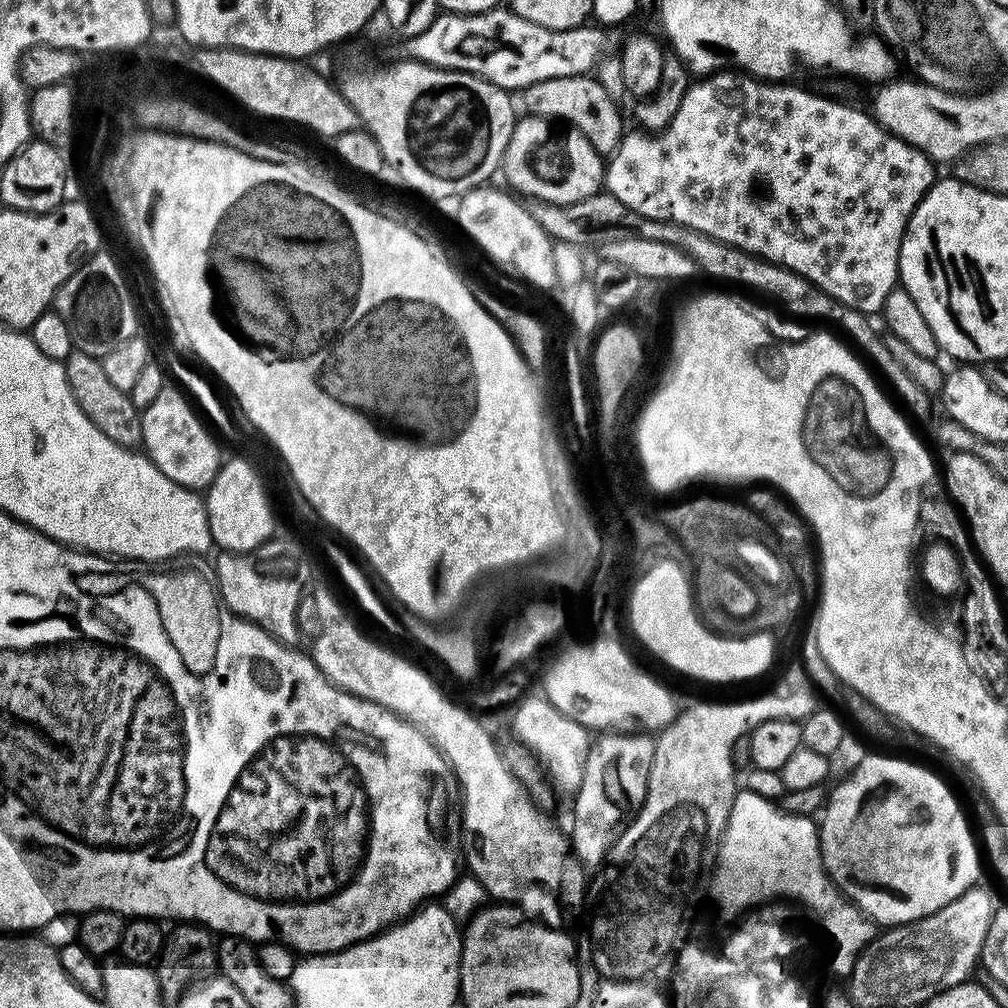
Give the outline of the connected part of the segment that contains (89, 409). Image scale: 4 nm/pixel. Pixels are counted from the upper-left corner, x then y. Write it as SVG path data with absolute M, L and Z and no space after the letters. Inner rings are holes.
M74 350L62 363L66 382L78 402L82 414L86 414L86 418L90 418L90 422L94 422L94 426L98 426L98 430L102 430L102 434L106 434L106 438L110 438L124 448L135 449L144 439L141 409L134 406L129 393L118 390L118 386L110 383L110 377L106 375L104 369L103 359Z

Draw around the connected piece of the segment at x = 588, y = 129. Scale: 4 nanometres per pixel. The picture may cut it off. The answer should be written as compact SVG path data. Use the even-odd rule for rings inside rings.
M595 75L546 78L546 82L534 82L534 86L523 89L523 96L524 104L528 107L525 109L531 115L545 116L547 120L563 122L577 128L601 157L611 157L626 131L624 116L619 108L621 105L606 94Z

